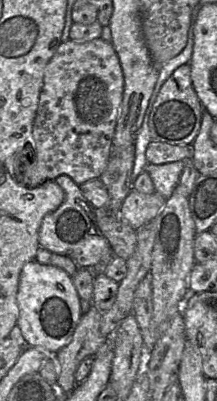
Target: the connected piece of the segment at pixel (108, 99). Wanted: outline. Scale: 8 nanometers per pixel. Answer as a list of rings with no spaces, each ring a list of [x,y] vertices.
[[[100,37],[87,42],[69,40],[61,43],[44,71],[33,123],[35,150],[20,182],[38,187],[46,181],[55,181],[60,175],[67,175],[81,185],[99,178],[111,157],[123,90],[123,71],[110,42]]]

